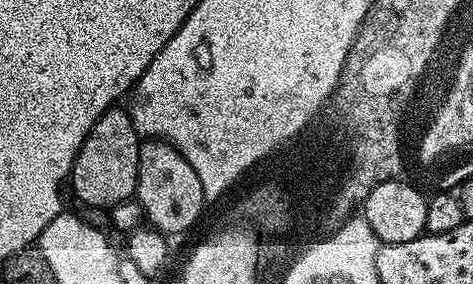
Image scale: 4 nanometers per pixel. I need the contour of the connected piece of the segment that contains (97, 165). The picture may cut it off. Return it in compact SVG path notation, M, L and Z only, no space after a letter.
M124 107L106 110L95 122L94 132L83 142L73 163L73 192L93 208L112 206L130 199L137 191L137 150L139 140L133 132L133 121Z

